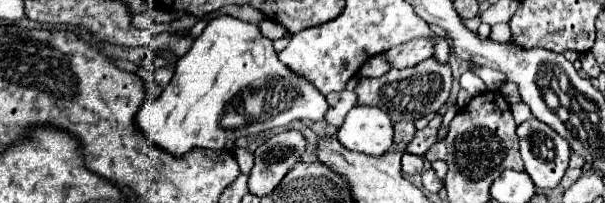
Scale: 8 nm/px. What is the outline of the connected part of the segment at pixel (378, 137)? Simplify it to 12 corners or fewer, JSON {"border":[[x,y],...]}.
{"border":[[352,107],[338,141],[380,157],[392,121],[376,107]]}

